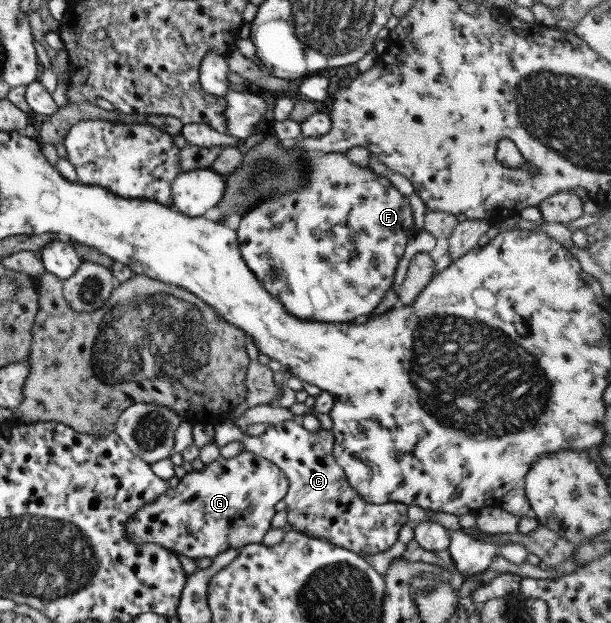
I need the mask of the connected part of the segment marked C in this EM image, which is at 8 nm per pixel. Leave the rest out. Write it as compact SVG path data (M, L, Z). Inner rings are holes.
M225 419L214 421L214 430L214 442L220 448L228 442L241 440L244 451L263 456L286 474L289 478L289 491L281 506L285 508L287 522L292 530L324 539L365 558L392 548L398 541L400 528L410 523L406 515L408 505L372 505L352 489L345 472L333 457L335 433L330 429L321 428L318 432L310 432L295 419L270 424L262 435L254 437L238 432L237 422Z

